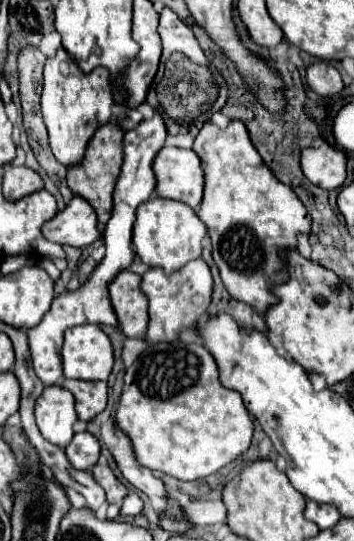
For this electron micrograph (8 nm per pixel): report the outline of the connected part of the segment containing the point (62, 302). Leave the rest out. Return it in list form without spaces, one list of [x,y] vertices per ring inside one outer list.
[[[156,114],[150,120],[144,120],[138,128],[134,128],[132,132],[126,132],[122,142],[124,142],[124,164],[122,164],[122,172],[120,172],[120,178],[118,178],[118,184],[114,190],[112,218],[110,218],[106,232],[104,232],[104,244],[106,244],[104,260],[100,264],[96,264],[96,268],[90,272],[88,280],[78,290],[56,294],[52,308],[48,314],[44,314],[42,322],[38,326],[26,330],[32,364],[36,370],[36,376],[44,382],[44,386],[52,386],[52,384],[58,384],[62,380],[60,348],[62,348],[64,332],[68,328],[72,328],[76,324],[96,324],[96,326],[100,326],[100,324],[116,326],[118,324],[116,312],[114,312],[112,302],[110,302],[108,284],[134,262],[132,226],[136,220],[136,208],[138,208],[138,204],[146,202],[156,188],[152,162],[154,162],[154,156],[160,152],[160,148],[166,142],[166,126],[164,126],[162,116]]]

